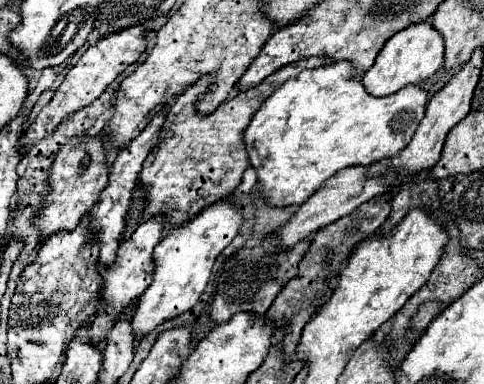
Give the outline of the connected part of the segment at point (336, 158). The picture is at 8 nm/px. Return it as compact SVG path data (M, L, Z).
M335 61L319 69L301 71L297 77L277 87L257 109L243 131L249 165L257 171L257 191L269 207L289 207L305 203L323 181L353 165L371 165L381 159L397 157L411 141L425 115L427 93L421 87L403 87L389 97L373 97L365 91L361 77L351 77L351 63Z

